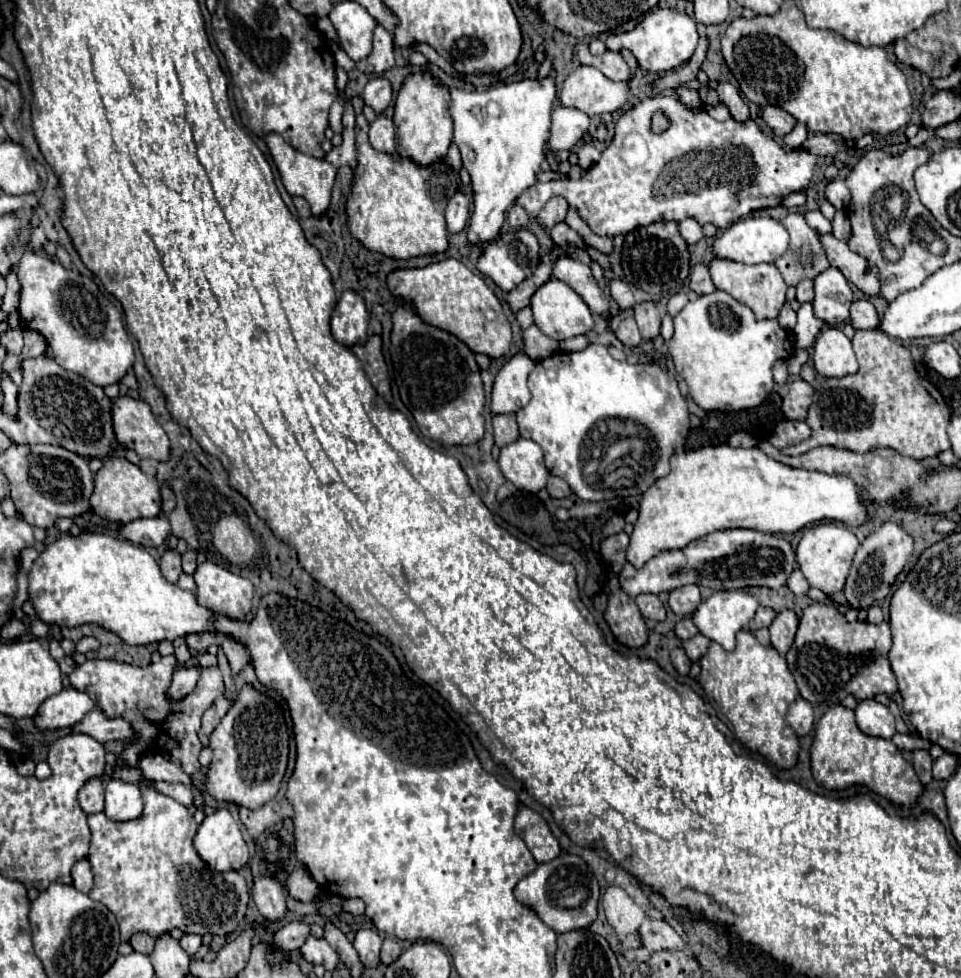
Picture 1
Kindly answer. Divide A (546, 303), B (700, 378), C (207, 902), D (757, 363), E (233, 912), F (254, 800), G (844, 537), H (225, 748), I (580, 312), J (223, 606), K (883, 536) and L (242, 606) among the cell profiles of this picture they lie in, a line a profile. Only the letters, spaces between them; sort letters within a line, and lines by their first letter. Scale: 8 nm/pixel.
A I
B D
C E
F H
G
J L
K

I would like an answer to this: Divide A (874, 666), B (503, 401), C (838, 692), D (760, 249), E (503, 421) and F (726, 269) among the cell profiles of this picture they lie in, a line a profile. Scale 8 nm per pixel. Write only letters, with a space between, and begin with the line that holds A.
A C
B
D
E
F

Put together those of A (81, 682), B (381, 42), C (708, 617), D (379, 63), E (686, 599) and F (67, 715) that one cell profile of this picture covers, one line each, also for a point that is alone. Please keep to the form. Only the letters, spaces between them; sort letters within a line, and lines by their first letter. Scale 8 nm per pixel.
A
B D
C
E
F

